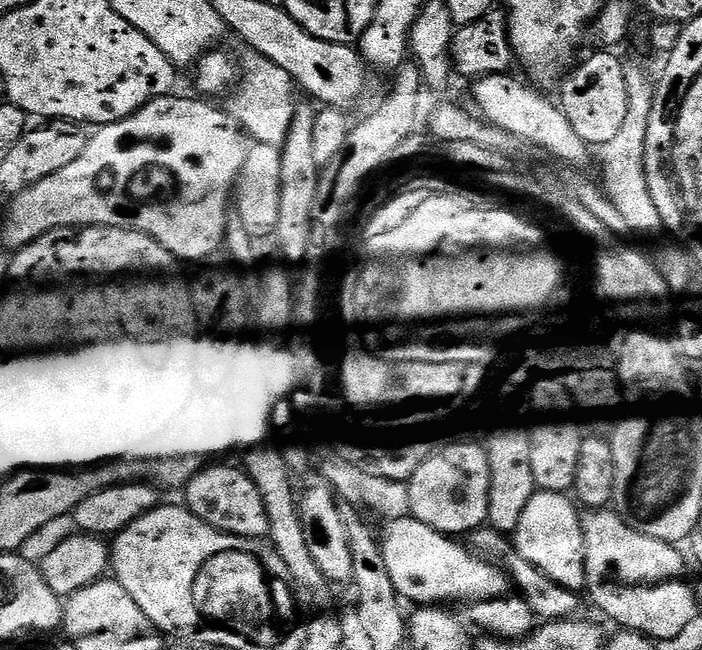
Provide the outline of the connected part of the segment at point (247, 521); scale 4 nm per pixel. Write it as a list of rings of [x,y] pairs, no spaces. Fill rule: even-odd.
[[[224,462],[201,468],[200,473],[183,489],[183,503],[199,520],[219,532],[228,536],[241,536],[246,540],[263,541],[268,534],[268,519],[262,494],[258,494],[258,486],[254,486],[243,467],[227,468],[220,463]]]

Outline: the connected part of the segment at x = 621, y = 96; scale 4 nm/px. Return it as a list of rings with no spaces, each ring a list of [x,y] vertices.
[[[596,52],[589,60],[582,60],[565,75],[559,85],[558,104],[570,120],[570,125],[574,126],[575,133],[589,146],[599,146],[613,141],[623,128],[622,122],[625,121],[627,108],[627,84],[624,73],[626,64],[608,52]]]

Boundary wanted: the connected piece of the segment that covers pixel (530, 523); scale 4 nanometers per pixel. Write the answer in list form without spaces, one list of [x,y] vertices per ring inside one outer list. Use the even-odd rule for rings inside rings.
[[[537,490],[530,502],[526,502],[526,510],[522,510],[522,519],[518,521],[514,533],[514,543],[518,554],[522,554],[526,562],[538,566],[542,574],[546,574],[562,587],[579,593],[586,585],[586,562],[584,526],[581,513],[576,513],[575,507],[577,505],[571,495]]]

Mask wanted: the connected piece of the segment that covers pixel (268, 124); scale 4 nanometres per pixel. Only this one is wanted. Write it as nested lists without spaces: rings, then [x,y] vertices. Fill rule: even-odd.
[[[251,50],[245,53],[244,68],[242,64],[242,75],[235,89],[236,100],[226,104],[226,111],[253,141],[280,148],[294,122],[298,107],[296,82],[290,78],[290,74],[286,74],[286,70],[282,70],[282,66],[274,66],[274,62],[265,56],[259,56]]]

